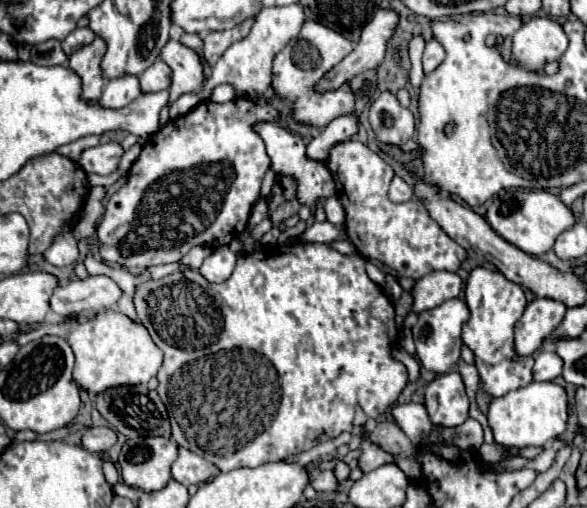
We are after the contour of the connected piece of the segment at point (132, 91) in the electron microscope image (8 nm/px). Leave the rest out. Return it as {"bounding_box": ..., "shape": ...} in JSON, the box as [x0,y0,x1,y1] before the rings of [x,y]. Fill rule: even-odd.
{"bounding_box":[99,75,141,109],"shape":[[[125,75],[105,83],[99,105],[103,105],[105,109],[123,109],[123,105],[129,105],[139,95],[141,95],[139,79]]]}

